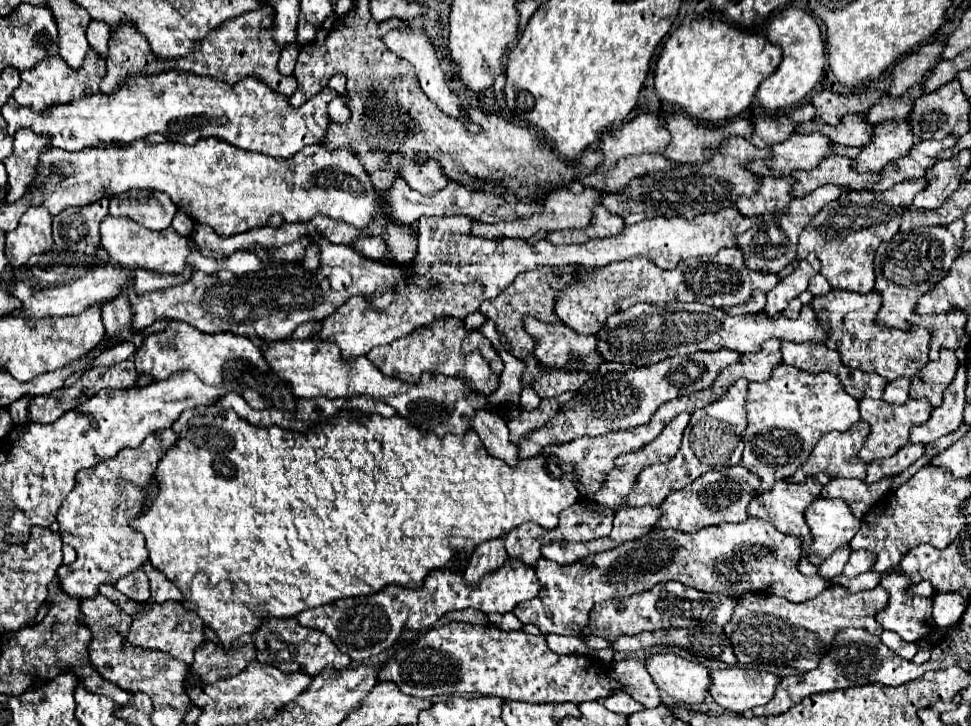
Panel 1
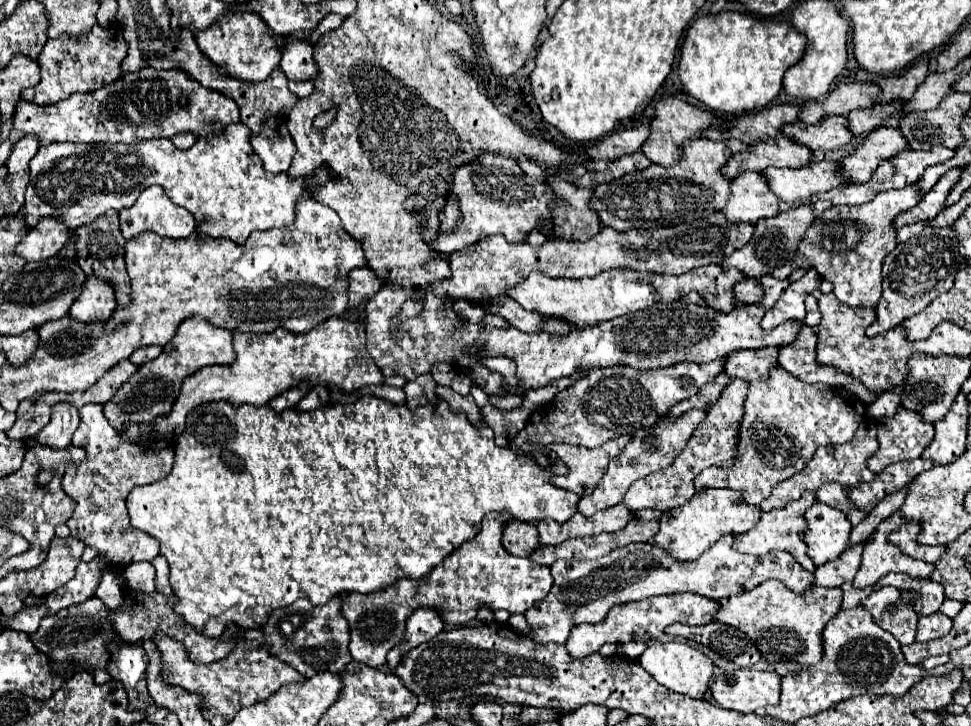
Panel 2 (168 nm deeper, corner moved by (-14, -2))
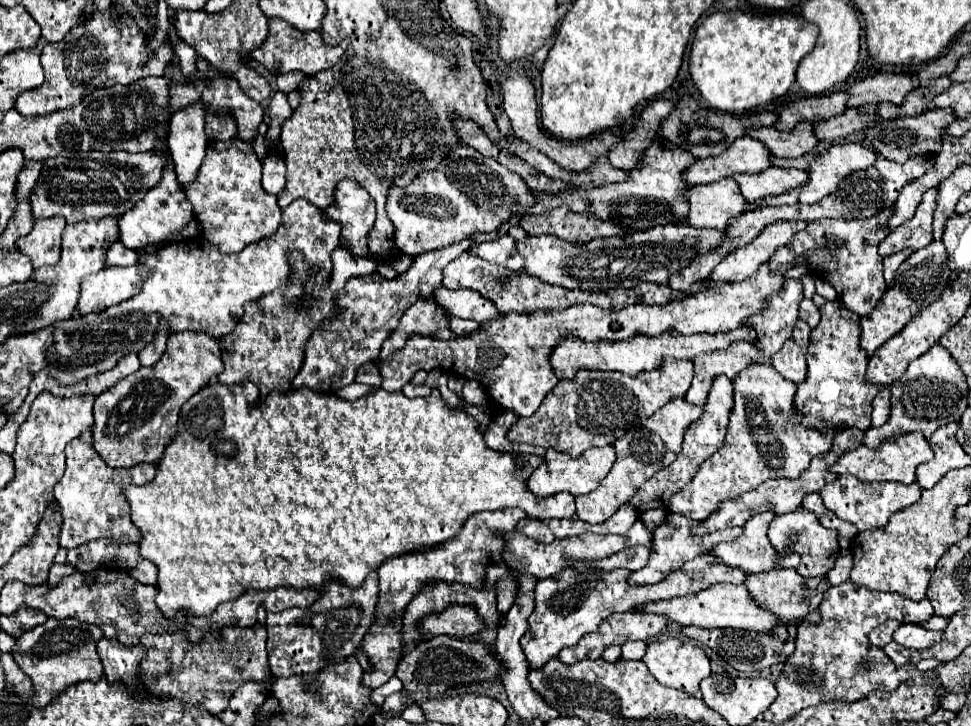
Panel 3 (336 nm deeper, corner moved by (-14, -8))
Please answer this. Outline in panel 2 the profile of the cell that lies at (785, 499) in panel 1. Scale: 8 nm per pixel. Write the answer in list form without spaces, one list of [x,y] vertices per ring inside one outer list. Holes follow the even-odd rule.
[[[808,491],[808,493],[802,493],[800,499],[788,503],[786,507],[782,509],[772,509],[768,513],[762,513],[760,521],[756,523],[756,527],[740,537],[736,537],[736,543],[734,543],[734,549],[738,549],[740,553],[752,553],[752,555],[764,555],[768,551],[774,551],[774,549],[784,549],[788,553],[794,555],[796,561],[800,561],[800,565],[812,573],[812,569],[816,569],[816,565],[812,563],[812,559],[808,557],[808,545],[804,545],[804,539],[802,539],[802,533],[804,529],[808,529],[808,523],[804,521],[804,513],[808,511],[808,507],[812,507],[816,503],[814,499],[814,493]]]

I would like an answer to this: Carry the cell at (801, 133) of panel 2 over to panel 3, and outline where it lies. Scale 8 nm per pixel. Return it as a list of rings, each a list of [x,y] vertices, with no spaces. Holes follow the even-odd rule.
[[[808,121],[798,123],[788,133],[782,133],[776,127],[752,127],[748,135],[762,141],[774,157],[796,159],[804,153],[810,153],[818,145],[818,139],[812,131],[812,123]]]

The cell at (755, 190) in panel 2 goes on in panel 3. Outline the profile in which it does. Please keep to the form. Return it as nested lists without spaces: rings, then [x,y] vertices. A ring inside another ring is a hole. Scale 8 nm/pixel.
[[[720,179],[708,185],[692,185],[688,191],[684,191],[684,199],[688,199],[690,205],[690,213],[684,223],[696,229],[712,227],[724,231],[728,221],[744,213],[746,207],[746,201],[732,179]]]

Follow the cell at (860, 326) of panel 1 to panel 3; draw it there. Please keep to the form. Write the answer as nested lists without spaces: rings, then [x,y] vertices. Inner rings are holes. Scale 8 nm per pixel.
[[[840,299],[828,301],[824,307],[820,307],[820,313],[822,313],[820,325],[810,331],[810,347],[806,353],[808,371],[806,371],[804,383],[798,385],[798,391],[794,395],[794,409],[804,427],[812,427],[812,429],[820,429],[820,431],[832,431],[832,427],[836,427],[836,429],[856,427],[856,429],[866,431],[870,427],[872,399],[880,391],[880,385],[872,385],[864,379],[868,355],[864,355],[864,351],[860,351],[860,345],[858,345],[858,341],[860,341],[858,319],[852,313],[848,315],[848,309],[844,307],[844,303],[840,303]]]

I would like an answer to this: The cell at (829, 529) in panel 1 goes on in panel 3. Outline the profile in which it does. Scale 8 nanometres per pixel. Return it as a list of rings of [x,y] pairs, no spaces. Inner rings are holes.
[[[802,507],[786,515],[776,515],[768,527],[768,541],[772,541],[772,547],[778,551],[780,557],[792,551],[800,555],[800,565],[796,567],[796,573],[800,573],[802,577],[824,577],[834,567],[840,551],[836,531],[824,529],[818,523],[816,515],[812,515]]]

